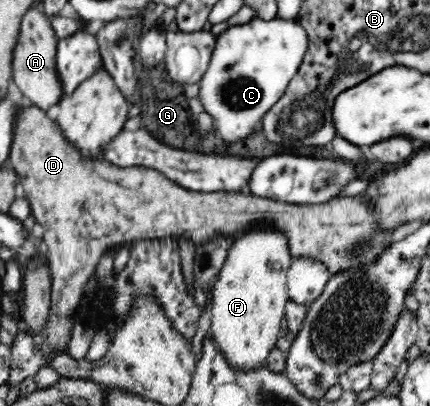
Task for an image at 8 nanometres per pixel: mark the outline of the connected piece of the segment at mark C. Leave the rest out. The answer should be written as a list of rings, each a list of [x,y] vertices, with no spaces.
[[[253,17],[249,21],[228,25],[217,37],[210,64],[203,77],[198,81],[199,103],[203,112],[211,116],[215,135],[223,141],[237,143],[250,141],[252,136],[262,128],[265,115],[280,101],[286,93],[288,83],[298,72],[303,54],[307,49],[306,31],[297,21],[283,21],[273,18],[265,21]]]

